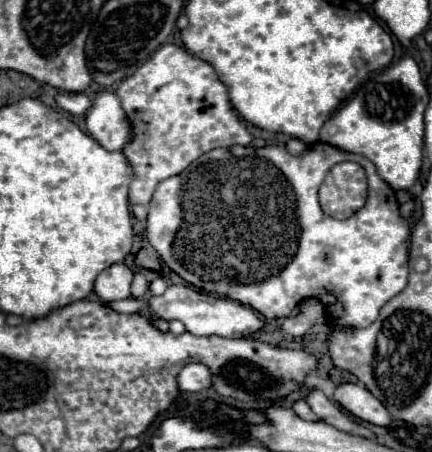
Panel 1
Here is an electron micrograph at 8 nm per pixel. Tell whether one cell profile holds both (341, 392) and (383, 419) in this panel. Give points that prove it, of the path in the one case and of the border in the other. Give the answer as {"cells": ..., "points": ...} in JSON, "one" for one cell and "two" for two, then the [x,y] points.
{"cells":"one","points":[[368,410],[378,416]]}

